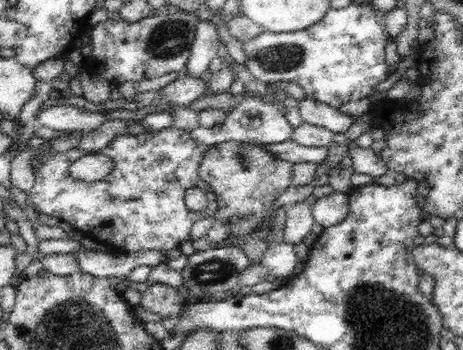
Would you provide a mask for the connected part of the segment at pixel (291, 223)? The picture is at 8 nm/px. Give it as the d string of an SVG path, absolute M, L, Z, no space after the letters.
M304 201L286 205L286 220L284 226L284 240L296 245L312 231L315 221L312 215L312 205Z

